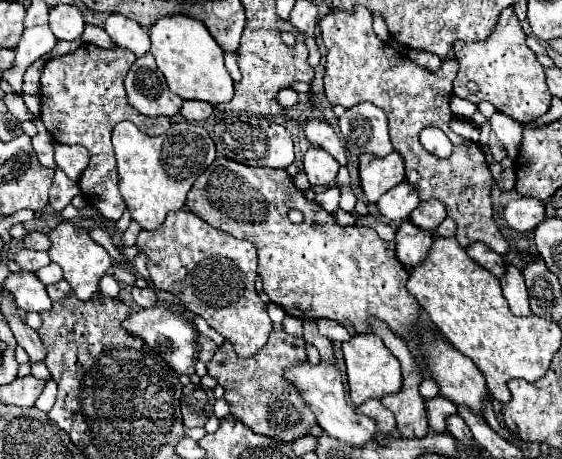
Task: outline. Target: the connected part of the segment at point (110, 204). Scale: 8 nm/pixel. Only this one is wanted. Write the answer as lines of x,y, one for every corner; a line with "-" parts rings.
81,44
75,52
49,60
41,72
41,120
55,142
81,144
89,150
89,164
77,184
87,204
109,220
119,220
125,212
117,188
117,166
111,146
113,126
129,120
149,136
159,136
171,126
167,118
145,118
127,104
123,80
135,60
135,54
121,46
99,48

